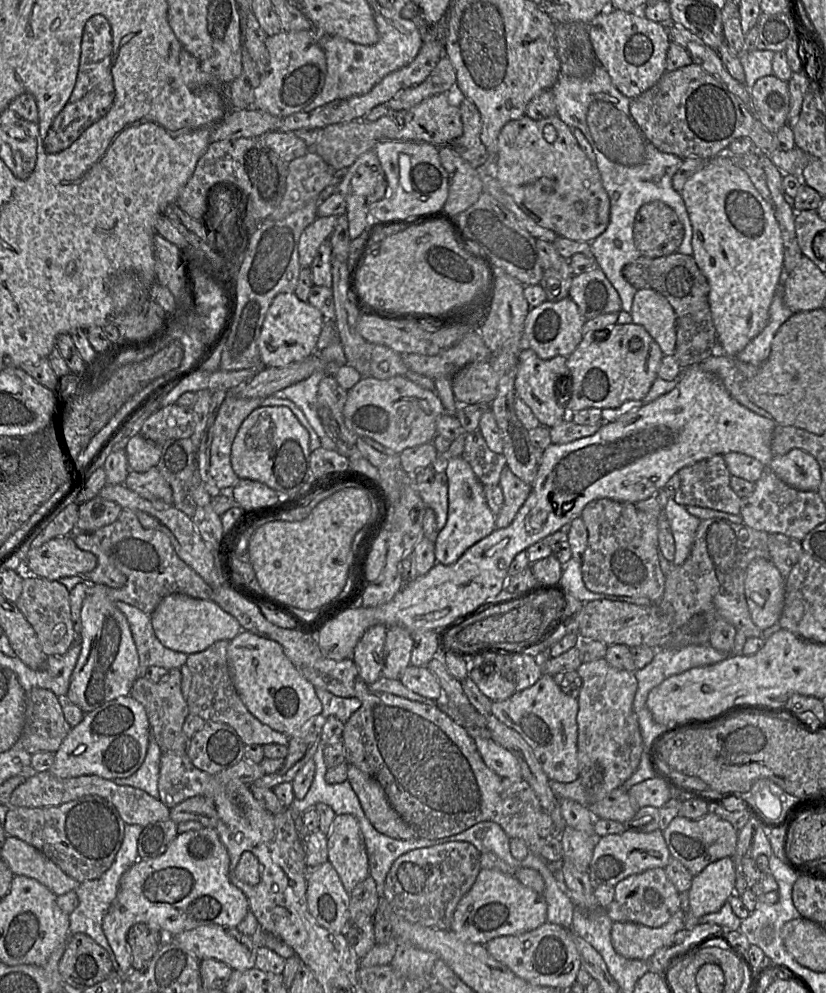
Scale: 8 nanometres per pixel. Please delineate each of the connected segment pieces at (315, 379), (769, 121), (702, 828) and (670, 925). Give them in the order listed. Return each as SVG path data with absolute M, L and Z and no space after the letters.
M325 371L313 373L307 379L277 391L273 397L293 402L305 415L319 437L321 448L338 452L336 444L326 434L317 414L317 392L320 381L328 375Z
M773 75L758 79L750 89L750 107L763 127L775 135L787 125L790 110L787 82Z
M708 812L697 820L690 820L682 815L678 815L663 831L663 837L672 859L679 861L695 876L709 864L734 855L738 831L729 822L722 820L715 813Z
M682 909L658 928L634 922L614 922L611 942L615 951L625 958L648 960L684 927L685 912Z

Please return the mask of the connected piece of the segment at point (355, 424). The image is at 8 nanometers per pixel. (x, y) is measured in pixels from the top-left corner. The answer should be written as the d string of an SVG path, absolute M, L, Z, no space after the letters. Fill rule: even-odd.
M401 376L386 380L362 377L347 391L343 409L344 421L350 430L359 437L367 437L378 442L394 454L432 443L437 435L437 419L444 413L444 407L434 392L421 388Z

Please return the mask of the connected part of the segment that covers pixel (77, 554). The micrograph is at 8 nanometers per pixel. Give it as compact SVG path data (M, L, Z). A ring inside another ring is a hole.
M72 535L53 538L31 549L25 560L25 574L47 580L63 577L84 577L97 566L97 556L80 549Z

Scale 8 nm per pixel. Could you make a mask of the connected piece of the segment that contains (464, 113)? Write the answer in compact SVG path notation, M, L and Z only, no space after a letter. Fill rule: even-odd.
M468 99L458 105L463 124L463 133L449 147L473 168L481 167L487 160L486 147L481 141L481 116L476 106Z

